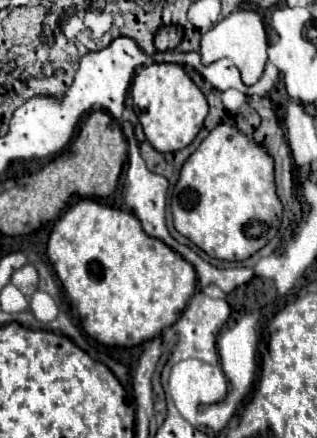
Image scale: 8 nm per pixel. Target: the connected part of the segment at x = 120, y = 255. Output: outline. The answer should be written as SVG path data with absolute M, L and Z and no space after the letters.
M79 200L55 222L47 242L47 256L71 306L79 314L83 330L105 346L131 348L159 336L163 328L177 322L197 286L195 268L185 258L161 240L147 236L131 212L109 208L97 200Z

